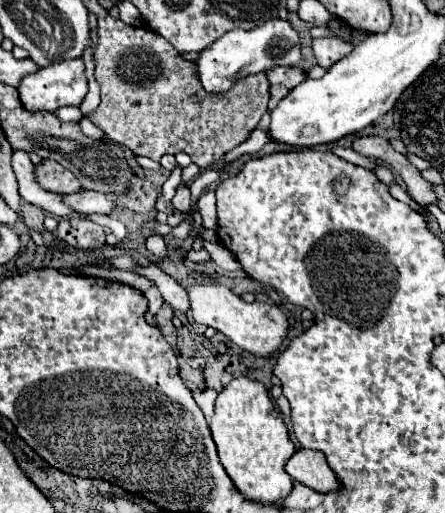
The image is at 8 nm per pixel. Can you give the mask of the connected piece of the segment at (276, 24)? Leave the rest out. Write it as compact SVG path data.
M270 19L268 23L252 31L232 29L224 33L220 39L216 39L216 43L200 51L200 57L194 61L194 65L196 75L208 93L224 93L244 77L250 77L254 73L266 73L268 69L278 65L296 65L298 61L300 61L298 33L292 29L288 21Z

